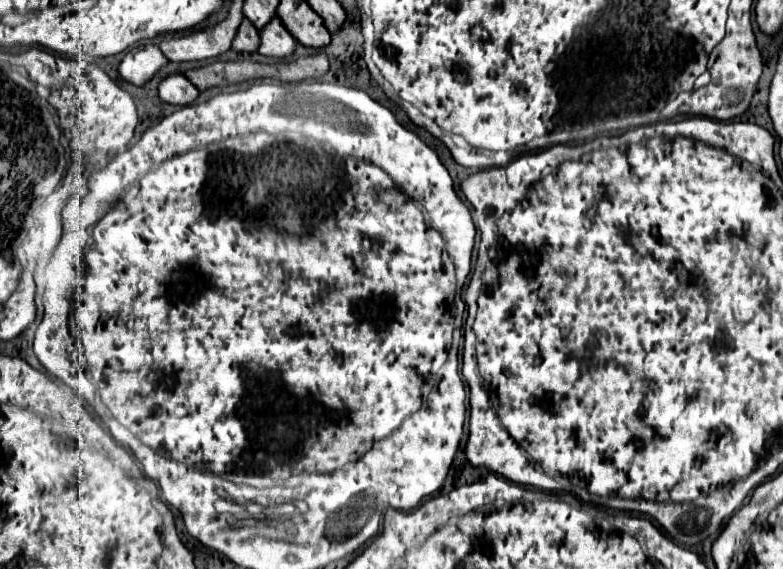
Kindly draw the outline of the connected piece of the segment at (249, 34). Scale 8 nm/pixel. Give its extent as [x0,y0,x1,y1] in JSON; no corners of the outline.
[232,20,258,52]

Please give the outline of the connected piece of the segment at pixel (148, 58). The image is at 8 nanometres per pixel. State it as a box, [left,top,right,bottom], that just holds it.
[118,44,168,86]

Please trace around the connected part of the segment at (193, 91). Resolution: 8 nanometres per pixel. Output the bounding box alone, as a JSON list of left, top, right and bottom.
[158,74,200,106]

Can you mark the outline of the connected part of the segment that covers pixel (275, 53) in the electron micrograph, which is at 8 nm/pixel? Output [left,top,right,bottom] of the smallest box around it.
[258,18,296,58]

